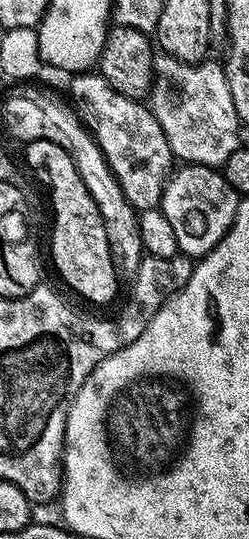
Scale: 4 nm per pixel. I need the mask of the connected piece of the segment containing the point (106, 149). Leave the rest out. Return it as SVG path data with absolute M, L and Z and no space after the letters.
M79 73L72 79L75 79L71 83L74 106L84 116L95 115L95 141L107 158L129 205L133 205L136 212L156 210L162 204L163 190L173 174L173 156L169 141L165 141L165 133L161 125L157 125L157 117L153 117L150 106L117 93L117 89L98 73Z

